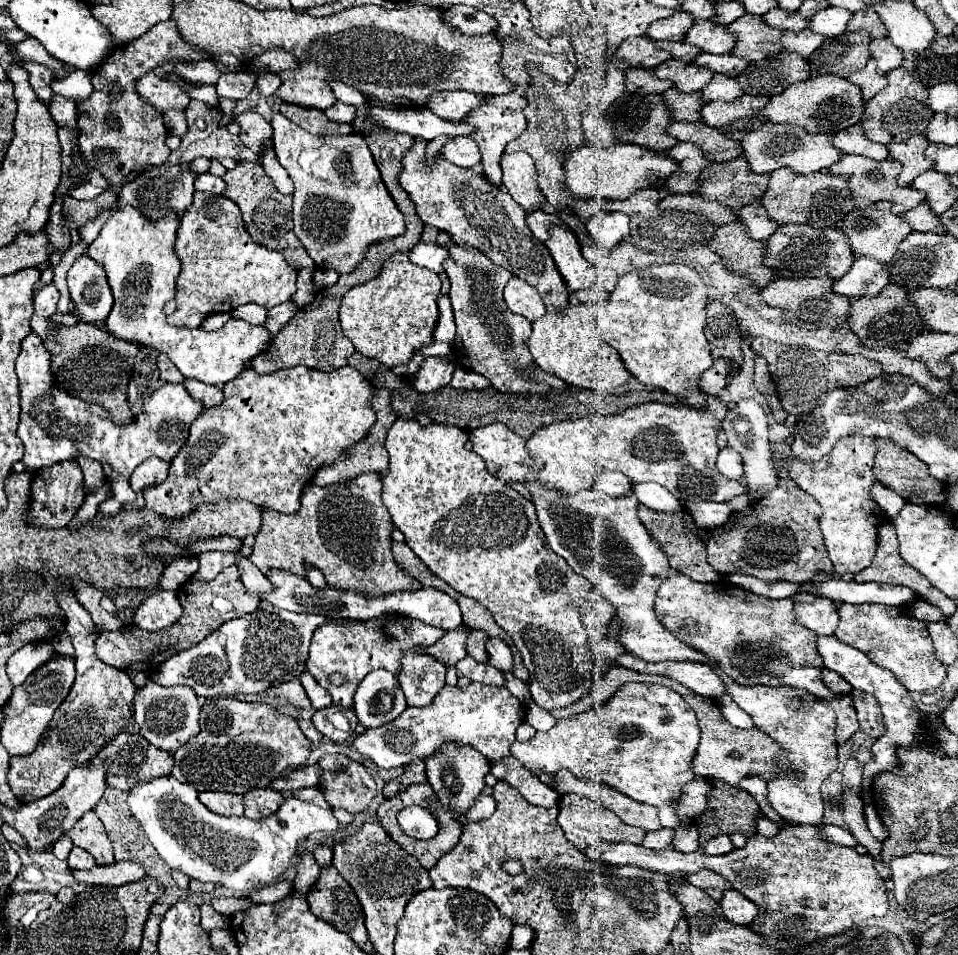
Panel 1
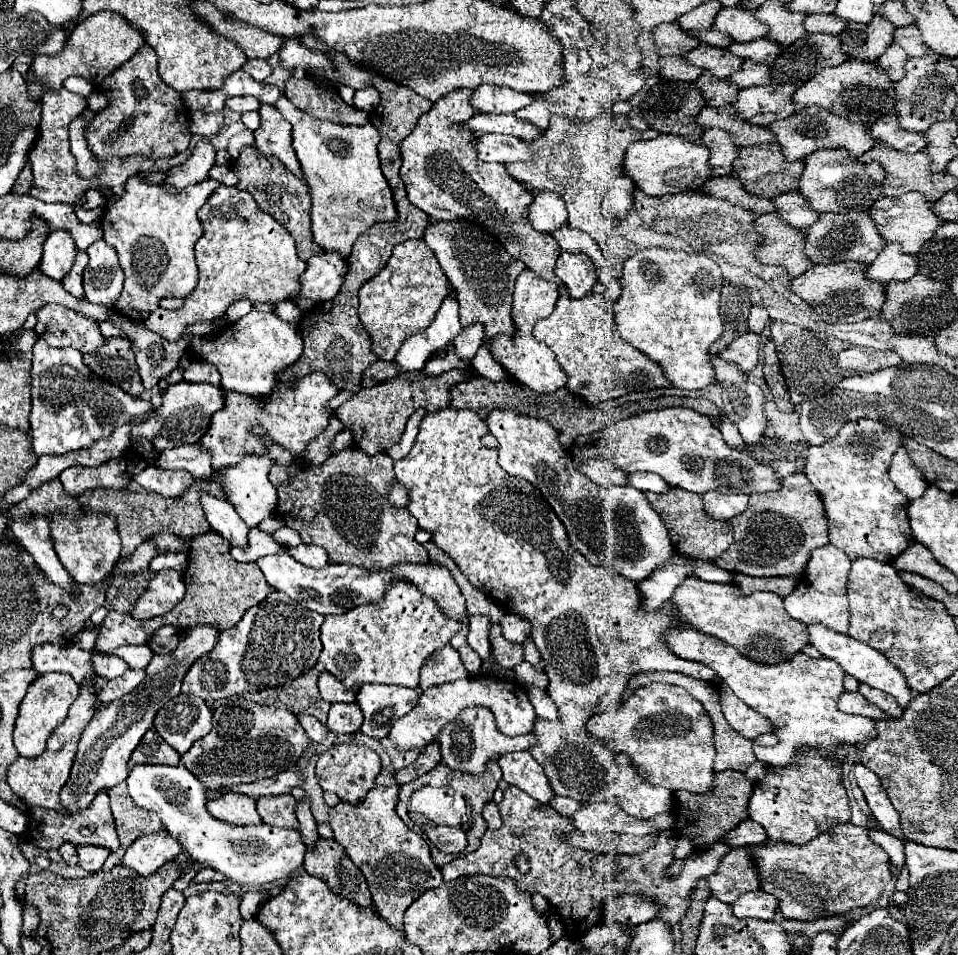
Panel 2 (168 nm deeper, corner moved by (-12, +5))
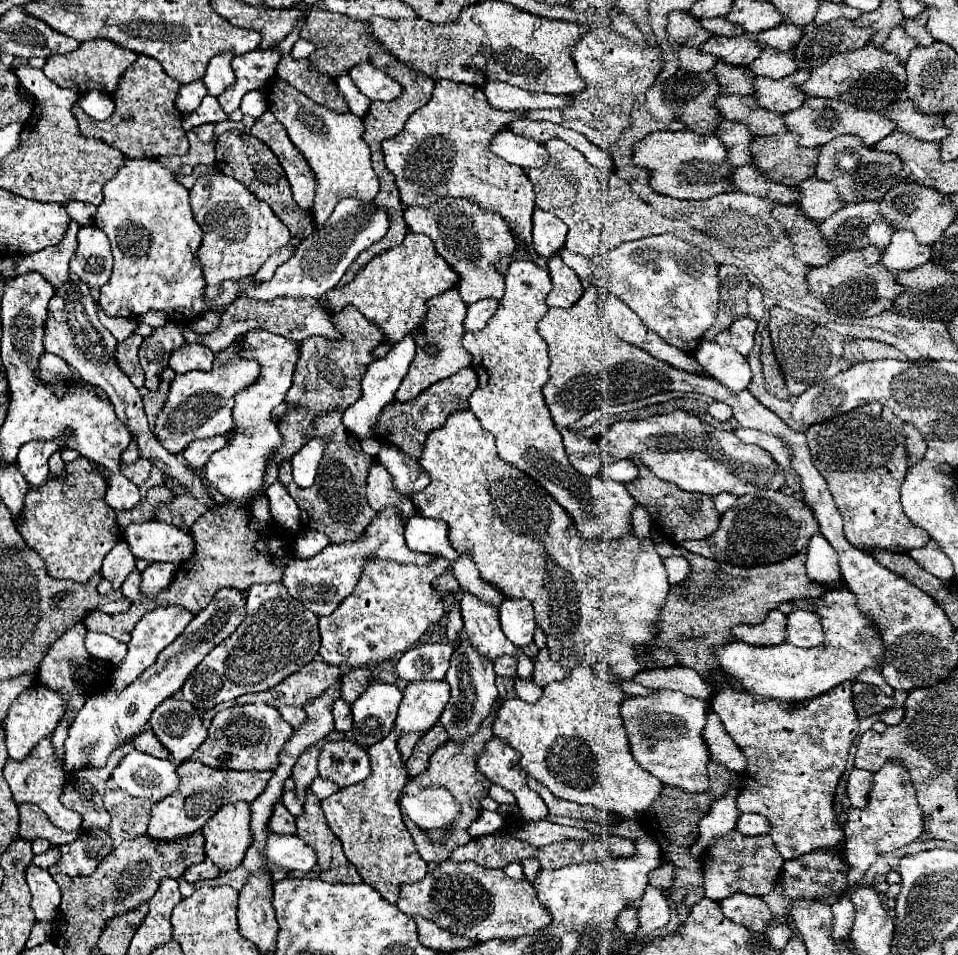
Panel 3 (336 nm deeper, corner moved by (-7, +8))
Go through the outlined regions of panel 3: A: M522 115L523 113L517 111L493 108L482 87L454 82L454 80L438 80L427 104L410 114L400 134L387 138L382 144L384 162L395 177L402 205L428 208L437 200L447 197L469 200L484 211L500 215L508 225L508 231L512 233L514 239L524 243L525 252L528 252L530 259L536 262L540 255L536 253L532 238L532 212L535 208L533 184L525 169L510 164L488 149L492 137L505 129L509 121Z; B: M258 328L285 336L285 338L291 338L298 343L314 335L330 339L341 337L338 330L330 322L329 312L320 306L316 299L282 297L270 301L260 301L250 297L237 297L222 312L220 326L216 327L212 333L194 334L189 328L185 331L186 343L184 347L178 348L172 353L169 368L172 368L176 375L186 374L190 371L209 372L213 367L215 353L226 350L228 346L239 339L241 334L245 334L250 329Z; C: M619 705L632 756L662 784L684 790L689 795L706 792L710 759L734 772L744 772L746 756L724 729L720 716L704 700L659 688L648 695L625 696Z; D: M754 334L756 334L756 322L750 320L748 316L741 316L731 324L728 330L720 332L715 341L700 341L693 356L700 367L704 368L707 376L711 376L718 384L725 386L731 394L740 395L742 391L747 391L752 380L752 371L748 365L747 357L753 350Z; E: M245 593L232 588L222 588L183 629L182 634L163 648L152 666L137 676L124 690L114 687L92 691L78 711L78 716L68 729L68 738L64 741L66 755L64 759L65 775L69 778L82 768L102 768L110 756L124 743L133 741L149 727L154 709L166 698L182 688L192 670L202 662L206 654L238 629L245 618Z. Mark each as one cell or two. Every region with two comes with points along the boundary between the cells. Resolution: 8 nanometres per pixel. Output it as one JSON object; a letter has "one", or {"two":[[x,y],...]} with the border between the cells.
{"A":"one","B":{"two":[[186,343],[201,343],[214,353]]},"C":{"two":[[709,708],[703,729],[703,739],[711,758]]},"D":{"two":[[714,341],[724,346],[733,347],[746,357]]},"E":"one"}

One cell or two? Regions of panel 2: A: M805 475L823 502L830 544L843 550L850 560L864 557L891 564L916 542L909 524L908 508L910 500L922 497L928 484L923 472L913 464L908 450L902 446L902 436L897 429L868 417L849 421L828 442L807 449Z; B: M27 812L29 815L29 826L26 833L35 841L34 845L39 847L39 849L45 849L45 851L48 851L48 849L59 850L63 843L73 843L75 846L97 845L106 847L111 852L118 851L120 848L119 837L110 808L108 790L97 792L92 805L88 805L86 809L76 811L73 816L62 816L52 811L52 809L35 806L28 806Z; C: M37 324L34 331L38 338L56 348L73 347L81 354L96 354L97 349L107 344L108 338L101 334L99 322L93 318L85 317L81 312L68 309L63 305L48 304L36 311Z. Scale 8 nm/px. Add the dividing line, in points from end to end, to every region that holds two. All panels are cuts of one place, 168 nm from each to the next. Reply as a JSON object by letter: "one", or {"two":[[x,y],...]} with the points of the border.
{"A":{"two":[[901,445],[893,454],[887,473],[896,488],[909,500]]},"B":"one","C":"one"}

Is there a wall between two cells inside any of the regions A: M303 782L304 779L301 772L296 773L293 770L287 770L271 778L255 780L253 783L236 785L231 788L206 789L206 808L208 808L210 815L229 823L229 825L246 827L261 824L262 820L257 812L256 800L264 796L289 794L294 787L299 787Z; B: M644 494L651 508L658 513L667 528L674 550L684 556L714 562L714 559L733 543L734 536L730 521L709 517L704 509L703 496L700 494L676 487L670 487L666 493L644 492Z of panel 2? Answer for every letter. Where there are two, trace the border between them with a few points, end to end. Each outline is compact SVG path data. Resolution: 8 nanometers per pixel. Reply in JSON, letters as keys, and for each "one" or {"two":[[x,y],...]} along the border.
{"A":{"two":[[256,799],[247,794],[223,792],[206,802]]},"B":"one"}

